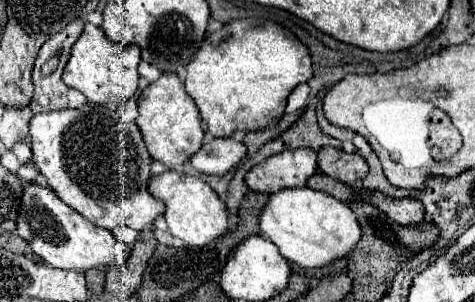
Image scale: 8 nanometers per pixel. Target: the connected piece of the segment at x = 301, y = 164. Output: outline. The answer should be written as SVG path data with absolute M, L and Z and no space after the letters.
M296 148L294 152L284 150L272 158L268 158L266 162L262 162L260 166L254 166L248 174L246 174L246 184L250 190L254 192L264 192L264 194L274 194L282 188L298 188L298 186L306 186L306 180L318 170L316 166L316 152L312 148Z

